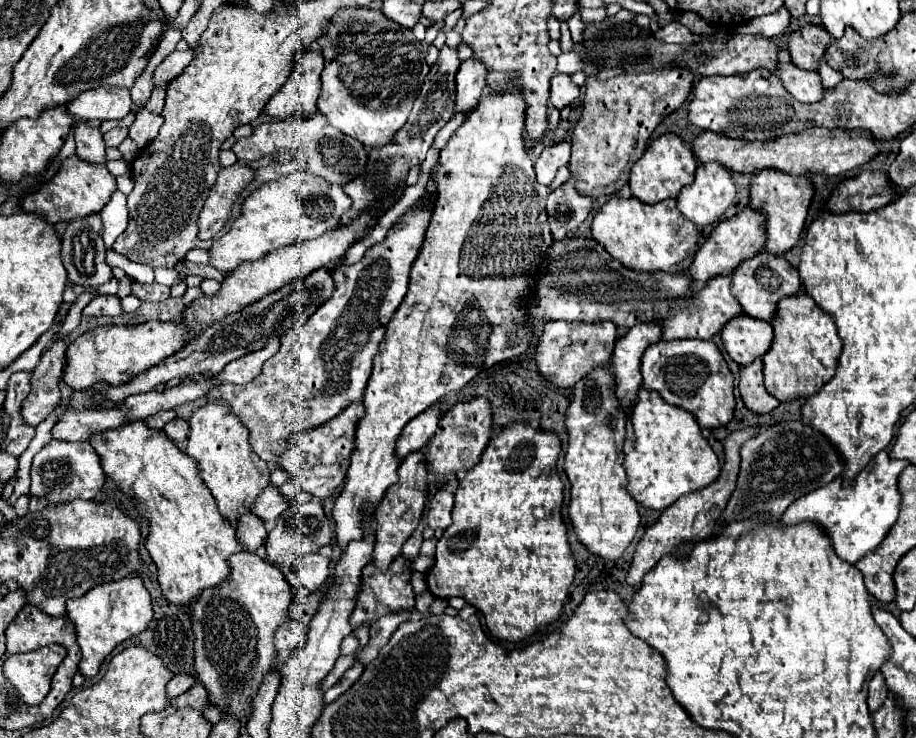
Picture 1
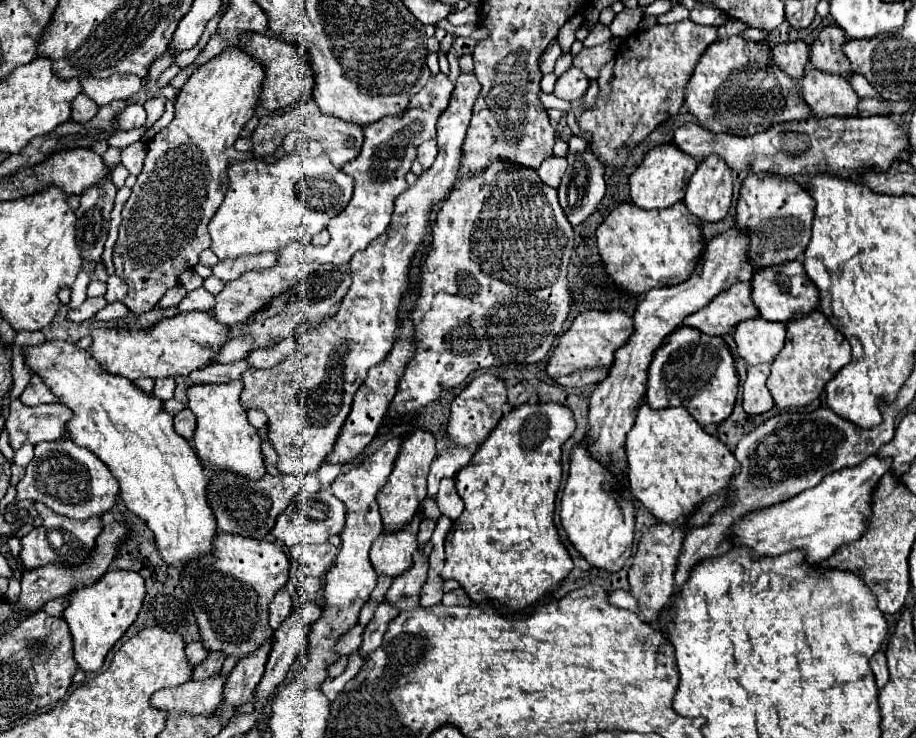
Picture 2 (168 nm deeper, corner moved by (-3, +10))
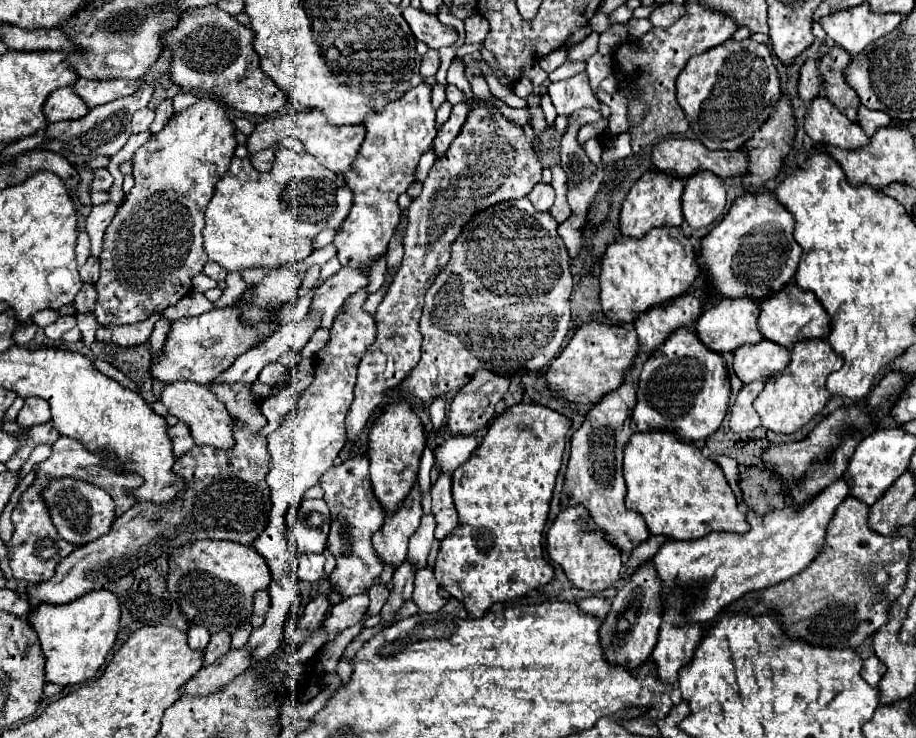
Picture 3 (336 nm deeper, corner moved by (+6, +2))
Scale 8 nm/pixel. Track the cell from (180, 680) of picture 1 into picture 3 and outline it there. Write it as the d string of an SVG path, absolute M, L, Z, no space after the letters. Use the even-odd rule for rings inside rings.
M192 625L190 631L188 631L188 645L190 649L204 649L210 641L210 633L206 631L206 627L198 627L198 625Z

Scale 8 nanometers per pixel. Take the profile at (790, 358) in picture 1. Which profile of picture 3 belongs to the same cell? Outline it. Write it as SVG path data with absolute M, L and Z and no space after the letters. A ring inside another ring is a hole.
M804 339L794 343L790 349L790 363L776 375L770 375L762 393L754 401L762 425L776 433L794 433L806 425L828 403L830 393L826 391L826 377L838 371L842 363L842 355L838 355L826 339Z

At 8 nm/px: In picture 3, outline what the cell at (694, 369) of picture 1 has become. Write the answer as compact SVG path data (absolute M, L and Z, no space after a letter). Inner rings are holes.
M688 327L678 329L644 363L644 369L640 373L640 383L638 383L638 403L632 413L632 429L634 431L652 431L652 429L674 431L684 441L706 439L722 425L728 411L728 397L730 397L730 379L728 379L724 357L716 351L710 351L694 335L694 329L688 329Z

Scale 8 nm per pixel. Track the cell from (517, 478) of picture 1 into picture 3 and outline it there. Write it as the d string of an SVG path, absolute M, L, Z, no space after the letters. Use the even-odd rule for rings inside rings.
M514 405L496 417L488 427L474 455L452 475L452 495L458 511L456 529L442 539L434 573L442 589L462 601L472 618L483 617L492 603L524 597L528 591L554 579L554 567L542 553L542 531L548 519L548 503L552 499L554 481L562 463L566 431L570 419L544 405Z

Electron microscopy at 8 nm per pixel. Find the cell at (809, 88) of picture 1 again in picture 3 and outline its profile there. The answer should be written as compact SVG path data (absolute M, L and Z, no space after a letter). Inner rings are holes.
M818 95L810 101L804 129L816 143L830 143L842 149L858 149L868 143L866 133L856 121L846 119L826 97Z

